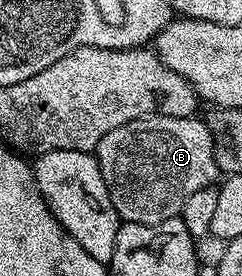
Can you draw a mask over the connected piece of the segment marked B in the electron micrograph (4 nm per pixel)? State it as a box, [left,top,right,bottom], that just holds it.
[95,114,219,224]

